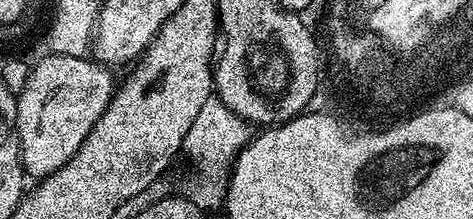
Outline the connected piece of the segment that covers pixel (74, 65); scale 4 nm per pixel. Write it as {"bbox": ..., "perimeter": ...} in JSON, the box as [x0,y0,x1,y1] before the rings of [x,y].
{"bbox":[16,52,118,179],"perimeter":[[[54,52],[47,56],[31,66],[26,87],[16,99],[20,161],[25,174],[32,179],[49,177],[74,156],[118,88],[117,78],[112,78],[113,70],[95,59]]]}

